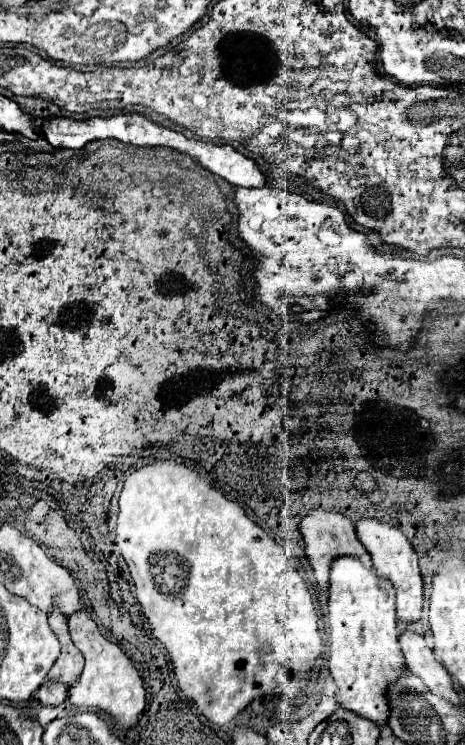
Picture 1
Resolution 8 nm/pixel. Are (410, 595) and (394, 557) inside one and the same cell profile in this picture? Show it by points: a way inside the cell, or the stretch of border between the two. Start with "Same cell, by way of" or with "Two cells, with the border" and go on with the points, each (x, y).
Same cell, by way of (415, 589)

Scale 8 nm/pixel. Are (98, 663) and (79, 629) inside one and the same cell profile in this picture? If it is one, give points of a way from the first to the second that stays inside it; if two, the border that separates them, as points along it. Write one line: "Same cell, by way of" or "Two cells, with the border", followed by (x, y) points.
Same cell, by way of (86, 646)

